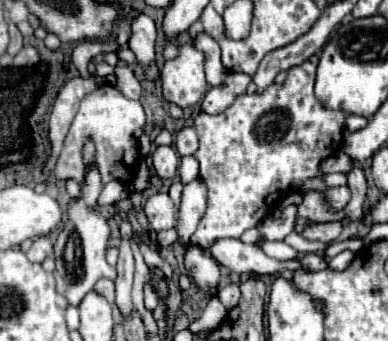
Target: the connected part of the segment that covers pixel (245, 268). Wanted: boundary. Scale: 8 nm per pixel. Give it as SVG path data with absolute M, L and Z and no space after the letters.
M220 239L210 247L208 251L220 265L228 267L230 271L242 275L254 275L254 277L264 277L264 275L274 275L280 269L298 269L300 261L290 259L290 261L278 261L268 257L256 243L242 243L240 239Z

